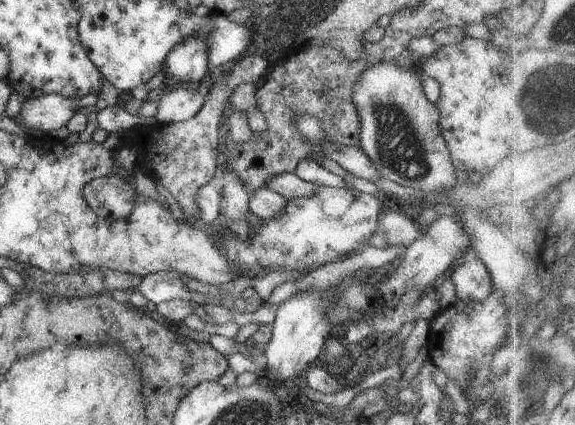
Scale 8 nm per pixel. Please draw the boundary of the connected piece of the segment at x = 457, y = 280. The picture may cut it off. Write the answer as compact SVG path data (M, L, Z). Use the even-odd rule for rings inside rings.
M479 259L468 261L454 269L452 283L458 299L480 303L486 301L493 291L493 284L488 269Z

